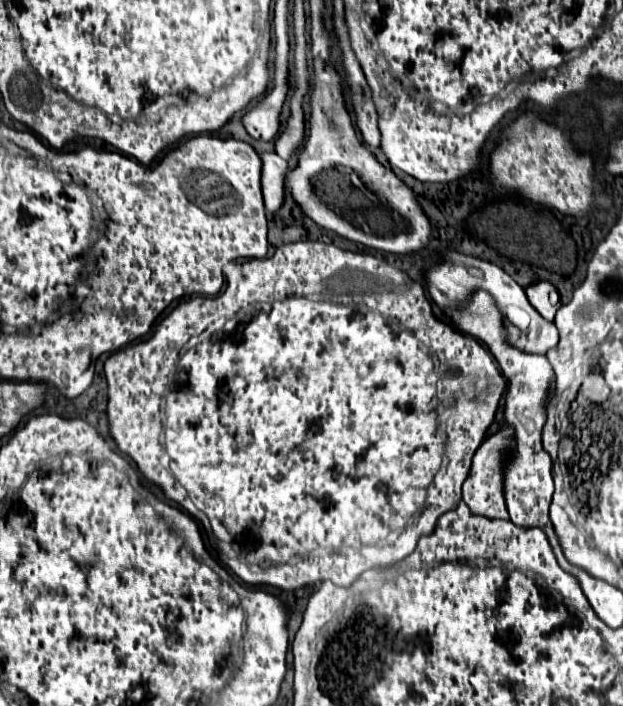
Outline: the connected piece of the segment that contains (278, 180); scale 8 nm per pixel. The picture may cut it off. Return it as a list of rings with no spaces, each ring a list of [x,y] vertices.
[[[260,153],[262,159],[262,197],[266,209],[278,211],[284,201],[284,175],[288,171],[288,163],[280,159],[276,153]]]

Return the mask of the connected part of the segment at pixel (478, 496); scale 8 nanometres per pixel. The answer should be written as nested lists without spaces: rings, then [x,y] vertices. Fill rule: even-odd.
[[[502,427],[498,433],[488,437],[474,455],[470,475],[462,485],[462,499],[470,507],[470,511],[476,515],[484,515],[484,517],[492,517],[492,519],[508,519],[506,503],[502,497],[502,461],[498,461],[498,457],[502,457],[502,449],[506,449],[506,445],[510,445],[510,429]]]

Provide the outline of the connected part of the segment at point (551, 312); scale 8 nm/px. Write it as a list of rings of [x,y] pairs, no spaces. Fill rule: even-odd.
[[[538,281],[538,283],[532,283],[526,287],[526,295],[528,295],[528,301],[532,303],[532,307],[548,321],[554,319],[558,307],[560,307],[560,301],[554,297],[552,299],[552,293],[554,293],[554,285],[548,283],[548,281]]]

